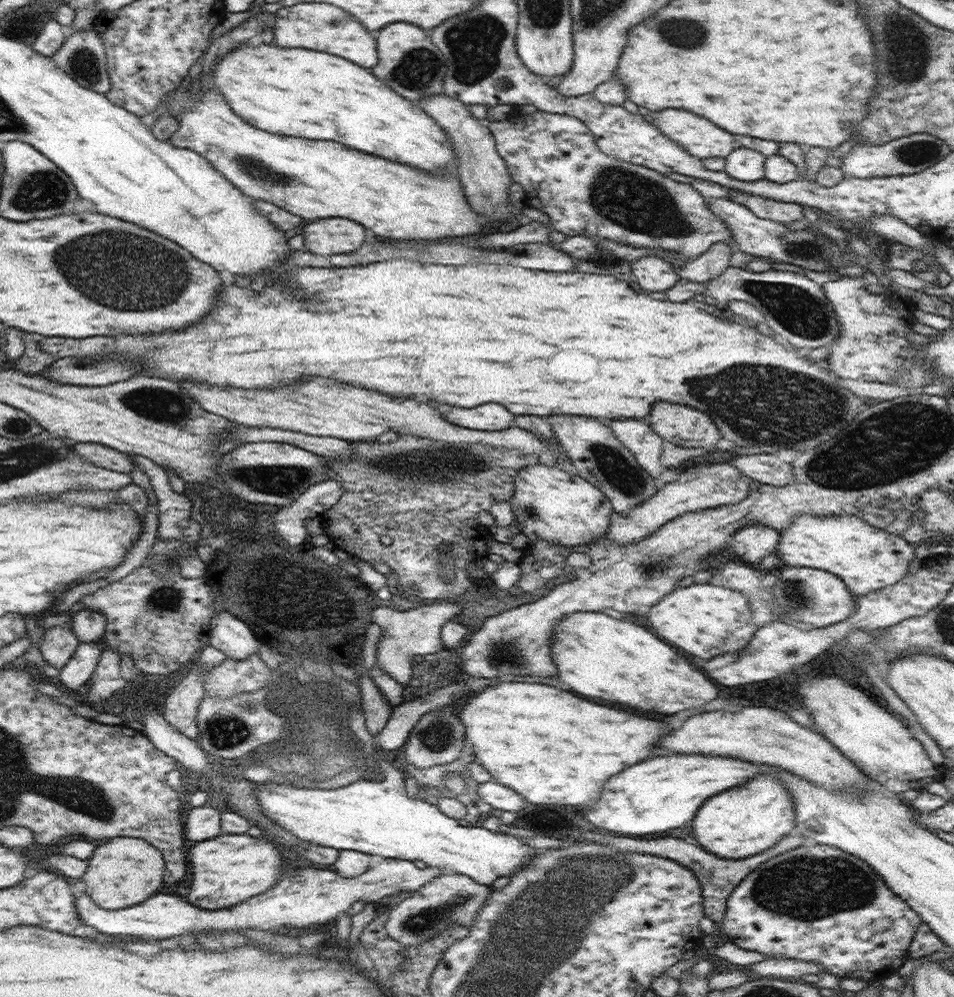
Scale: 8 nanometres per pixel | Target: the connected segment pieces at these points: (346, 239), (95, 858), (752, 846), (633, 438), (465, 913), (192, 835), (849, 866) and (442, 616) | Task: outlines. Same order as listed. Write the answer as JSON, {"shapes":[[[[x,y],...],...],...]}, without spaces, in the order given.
{"shapes":[[[[321,218],[304,226],[306,248],[312,254],[348,254],[362,246],[366,232],[364,226],[348,218]]],[[[112,838],[98,846],[88,860],[88,872],[84,874],[84,886],[92,900],[106,910],[140,904],[148,900],[164,882],[164,860],[160,850],[140,838]]],[[[762,774],[752,778],[742,786],[734,786],[715,794],[700,806],[694,822],[694,838],[698,844],[716,854],[718,858],[748,858],[772,848],[780,838],[784,838],[795,828],[796,812],[794,812],[792,794],[788,788],[770,774]]],[[[614,420],[612,430],[653,479],[666,470],[660,462],[663,438],[652,432],[644,420]]],[[[443,872],[438,878],[426,882],[422,888],[411,892],[408,898],[390,908],[384,929],[402,950],[426,943],[452,925],[470,928],[476,924],[476,915],[490,897],[490,891],[491,886],[480,884],[465,874]]],[[[210,806],[193,807],[186,816],[186,836],[194,842],[208,840],[220,834],[221,812]]],[[[807,843],[806,845],[799,846],[788,852],[783,852],[776,858],[770,858],[768,862],[764,862],[760,868],[756,868],[752,874],[748,874],[748,878],[744,880],[733,890],[733,893],[728,897],[727,909],[722,919],[722,926],[719,927],[719,932],[730,943],[735,944],[738,948],[743,948],[747,951],[756,951],[764,954],[766,958],[774,959],[802,959],[806,961],[816,961],[825,968],[828,973],[834,974],[836,980],[842,978],[856,978],[863,981],[877,981],[878,979],[884,980],[892,974],[898,972],[899,968],[907,960],[908,947],[916,934],[916,929],[920,928],[922,917],[912,910],[904,900],[896,896],[886,886],[884,880],[880,878],[880,874],[868,866],[862,858],[852,856],[844,850],[836,850],[830,848],[828,845],[818,843]]],[[[448,600],[442,603],[422,605],[406,611],[389,609],[384,606],[375,608],[372,611],[372,620],[382,628],[382,635],[377,644],[378,666],[382,666],[386,674],[390,674],[398,684],[406,687],[406,684],[413,678],[412,665],[427,654],[434,654],[443,649],[442,627],[446,622],[453,620],[456,614],[462,612],[461,607],[460,602]]]]}

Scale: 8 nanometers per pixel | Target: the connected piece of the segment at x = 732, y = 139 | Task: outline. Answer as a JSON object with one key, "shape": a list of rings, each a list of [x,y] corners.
{"shape":[[[668,108],[654,112],[651,116],[651,122],[662,134],[680,143],[696,158],[726,158],[732,150],[741,147],[735,135],[718,128],[704,116],[692,114],[690,110]]]}

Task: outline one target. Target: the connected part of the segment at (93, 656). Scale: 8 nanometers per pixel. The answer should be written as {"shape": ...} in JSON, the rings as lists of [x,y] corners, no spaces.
{"shape":[[[82,642],[70,661],[60,669],[58,678],[66,688],[77,690],[86,684],[98,665],[102,651],[96,642]]]}

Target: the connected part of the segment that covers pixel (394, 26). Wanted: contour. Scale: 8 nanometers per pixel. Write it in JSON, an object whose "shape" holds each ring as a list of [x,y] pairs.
{"shape":[[[393,22],[379,30],[376,36],[379,62],[370,71],[398,94],[414,104],[422,104],[429,97],[444,92],[443,80],[447,72],[447,60],[431,42],[430,33],[406,22]]]}

